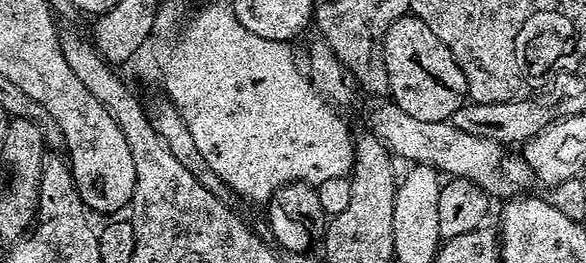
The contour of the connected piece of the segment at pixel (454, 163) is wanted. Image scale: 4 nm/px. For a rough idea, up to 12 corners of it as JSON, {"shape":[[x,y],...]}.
{"shape":[[395,102],[369,131],[392,156],[508,194],[504,144]]}

